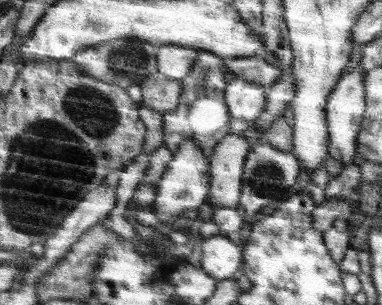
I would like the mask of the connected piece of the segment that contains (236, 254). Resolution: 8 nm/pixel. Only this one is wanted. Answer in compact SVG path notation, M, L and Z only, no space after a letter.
M213 235L202 242L201 268L215 277L219 282L230 278L241 270L243 263L243 248L234 244L232 240L222 236Z

